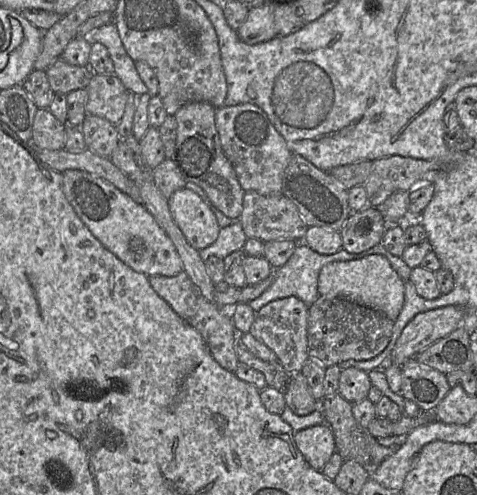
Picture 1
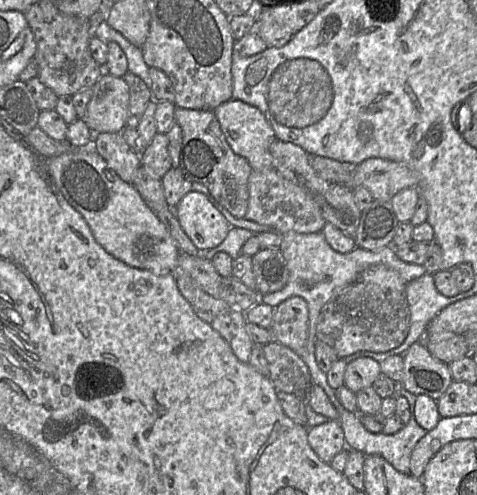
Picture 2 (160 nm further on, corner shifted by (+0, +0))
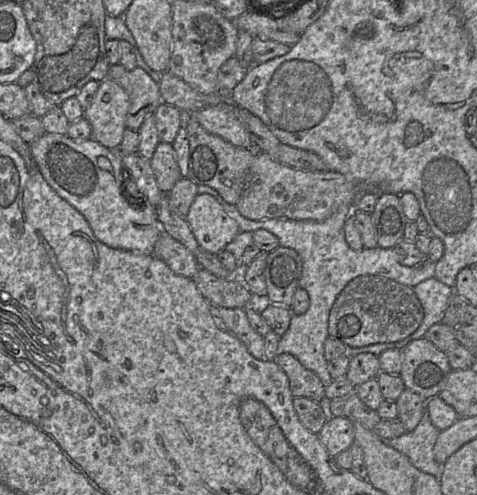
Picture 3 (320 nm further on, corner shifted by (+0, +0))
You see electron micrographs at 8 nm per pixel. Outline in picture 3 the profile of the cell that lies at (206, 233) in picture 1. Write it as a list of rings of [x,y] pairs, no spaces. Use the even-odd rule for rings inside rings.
[[[197,194],[185,220],[201,249],[215,255],[241,232],[237,222],[210,194]]]

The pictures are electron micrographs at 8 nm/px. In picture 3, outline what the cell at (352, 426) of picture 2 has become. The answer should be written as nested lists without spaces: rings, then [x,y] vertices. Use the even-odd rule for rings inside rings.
[[[425,411],[414,430],[383,441],[407,456],[414,467],[439,479],[442,464],[436,461],[433,453],[439,432]]]

